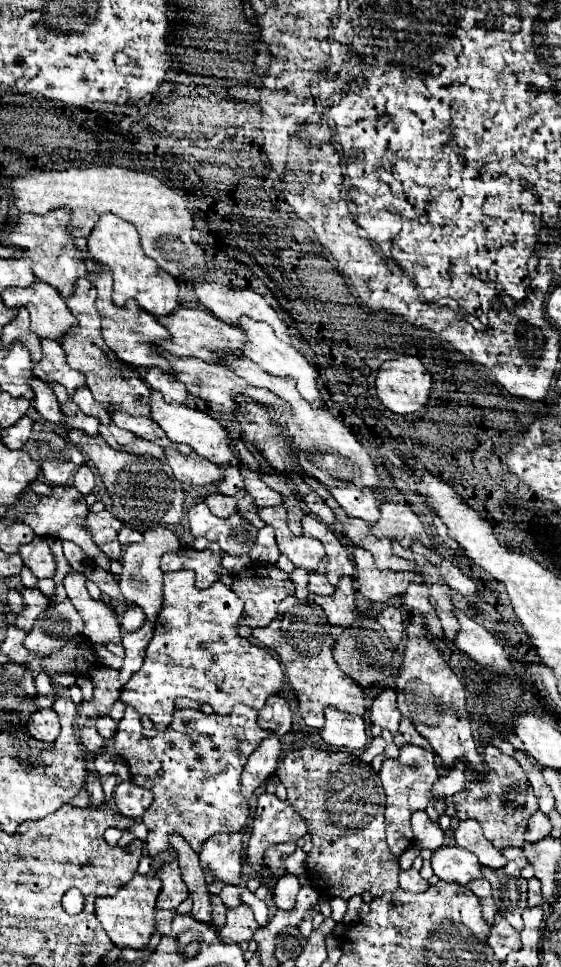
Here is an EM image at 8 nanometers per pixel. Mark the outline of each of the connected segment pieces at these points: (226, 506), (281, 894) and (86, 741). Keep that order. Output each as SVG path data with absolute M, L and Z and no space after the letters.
M210 494L204 504L210 508L210 512L218 518L228 518L232 514L236 514L236 504L238 504L238 496L224 496L224 494Z
M284 874L276 888L274 888L274 904L280 908L280 910L292 910L296 906L296 896L298 896L298 890L300 890L300 884L296 880L296 876L292 874Z
M78 728L80 744L86 746L88 752L100 752L104 748L104 738L96 732L96 728Z

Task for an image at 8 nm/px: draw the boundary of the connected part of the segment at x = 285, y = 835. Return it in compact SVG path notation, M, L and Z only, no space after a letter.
M262 794L258 798L256 804L256 812L254 812L254 820L252 820L252 832L250 832L250 840L248 840L248 848L246 848L246 866L256 872L258 876L266 872L264 866L264 852L274 846L274 844L282 844L282 842L296 842L298 838L302 838L306 834L306 824L304 820L298 816L298 812L294 812L294 808L290 808L290 804L286 800L278 800L274 794Z

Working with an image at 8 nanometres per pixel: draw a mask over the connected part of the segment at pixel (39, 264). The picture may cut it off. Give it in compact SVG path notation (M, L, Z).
M50 210L50 212L40 214L40 216L38 214L20 214L20 220L36 220L36 226L34 226L34 222L28 222L28 224L18 222L16 230L10 232L8 242L18 246L20 250L24 250L28 254L36 254L34 274L38 274L38 278L42 282L52 284L62 296L70 296L76 280L86 276L86 266L82 264L82 260L78 260L80 250L78 250L74 238L68 236L68 232L66 232L66 224L70 222L68 212Z

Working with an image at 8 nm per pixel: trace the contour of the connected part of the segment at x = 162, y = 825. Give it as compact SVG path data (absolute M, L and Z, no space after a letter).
M246 706L244 714L230 714L230 716L218 716L218 714L204 714L200 710L176 710L174 714L174 724L166 732L158 732L156 738L146 740L142 736L142 724L138 714L132 708L126 708L124 718L118 722L118 730L114 736L114 748L116 754L122 756L130 768L132 782L148 788L154 792L154 804L150 810L142 816L142 822L148 829L147 848L150 856L156 856L164 850L170 848L168 838L172 834L180 834L194 852L202 850L202 844L214 836L214 834L230 834L230 832L240 832L250 816L248 802L240 792L240 774L242 768L252 752L250 742L220 742L220 736L206 736L210 738L208 742L190 742L190 732L194 728L260 728L258 726L258 711Z

